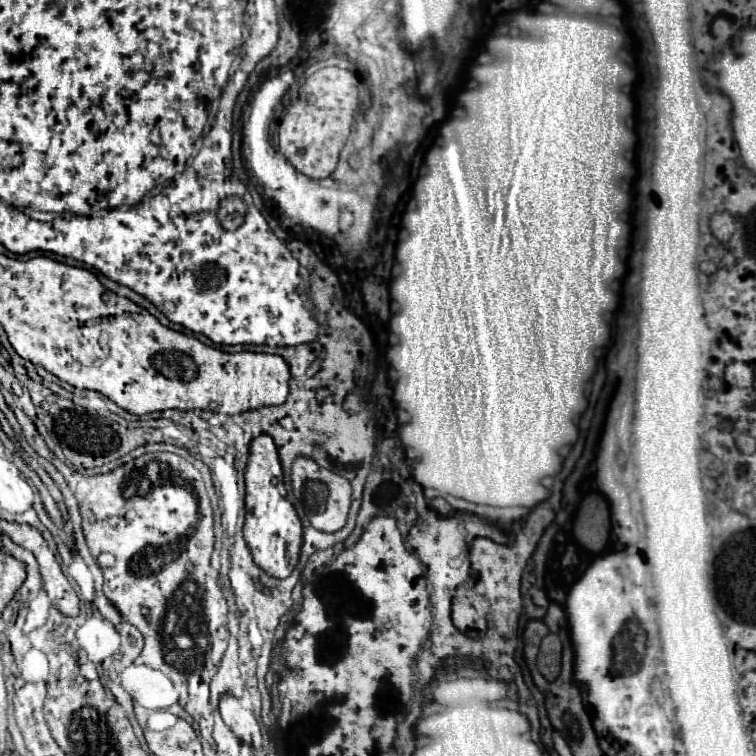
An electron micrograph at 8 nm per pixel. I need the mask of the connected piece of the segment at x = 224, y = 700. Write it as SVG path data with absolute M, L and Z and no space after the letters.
M223 694L219 700L219 710L225 724L235 732L243 742L251 742L255 748L261 748L261 728L253 712L233 694Z

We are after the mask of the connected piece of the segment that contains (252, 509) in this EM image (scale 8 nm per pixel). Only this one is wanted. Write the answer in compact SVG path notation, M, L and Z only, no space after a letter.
M261 434L251 440L247 466L245 466L245 486L247 486L245 490L247 512L245 512L243 536L247 548L255 564L263 572L267 572L273 578L287 578L299 560L299 552L303 544L303 528L293 504L287 500L277 448L273 444L273 438L267 434Z

